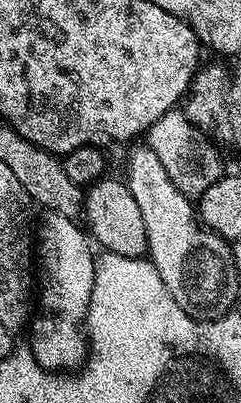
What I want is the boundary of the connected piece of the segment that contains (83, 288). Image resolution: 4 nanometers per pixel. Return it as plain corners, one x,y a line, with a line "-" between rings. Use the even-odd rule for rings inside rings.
42,210
39,215
36,218
36,274
42,277
42,295
38,298
36,317
28,326
28,349
43,370
74,372
88,357
84,323
92,296
96,258
93,253
90,255
92,242
87,231
75,219
51,210

